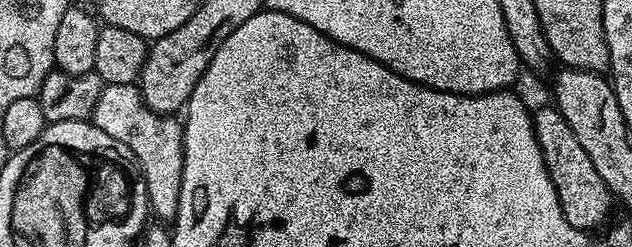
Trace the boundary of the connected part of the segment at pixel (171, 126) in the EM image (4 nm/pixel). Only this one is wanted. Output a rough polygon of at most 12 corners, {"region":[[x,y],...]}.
{"region":[[104,84],[93,124],[143,168],[147,203],[174,222],[183,126],[138,84]]}

